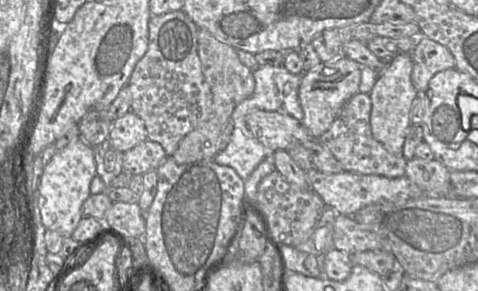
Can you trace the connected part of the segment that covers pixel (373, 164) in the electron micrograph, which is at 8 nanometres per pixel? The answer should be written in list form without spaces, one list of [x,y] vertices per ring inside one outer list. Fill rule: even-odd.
[[[358,92],[342,107],[329,129],[319,138],[334,157],[341,163],[343,171],[365,175],[380,175],[388,178],[405,176],[407,160],[403,154],[392,154],[378,142],[370,125],[371,99],[369,94]]]

